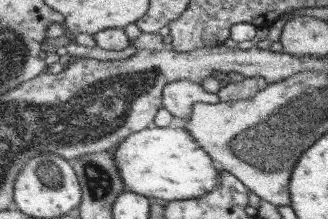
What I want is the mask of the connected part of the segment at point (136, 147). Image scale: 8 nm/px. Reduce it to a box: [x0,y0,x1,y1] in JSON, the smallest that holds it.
[116,126,222,201]

